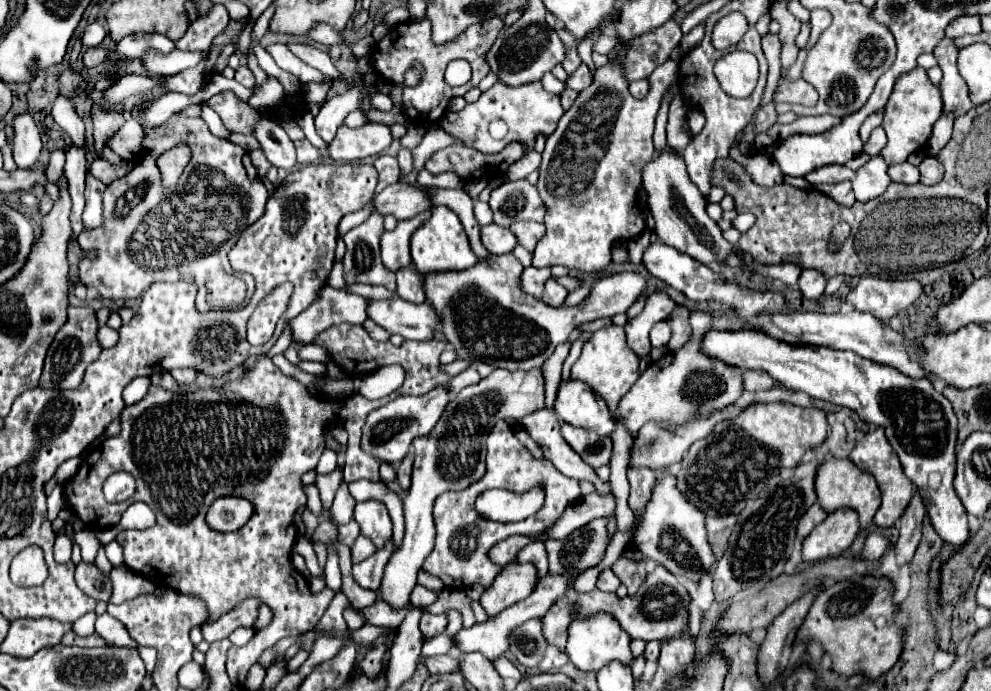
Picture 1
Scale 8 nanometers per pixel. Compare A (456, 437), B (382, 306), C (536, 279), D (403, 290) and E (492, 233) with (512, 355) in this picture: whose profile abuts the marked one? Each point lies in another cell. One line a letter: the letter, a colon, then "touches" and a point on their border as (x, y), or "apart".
A: touches (517, 370)
B: touches (434, 310)
C: touches (521, 288)
D: touches (423, 289)
E: touches (500, 255)

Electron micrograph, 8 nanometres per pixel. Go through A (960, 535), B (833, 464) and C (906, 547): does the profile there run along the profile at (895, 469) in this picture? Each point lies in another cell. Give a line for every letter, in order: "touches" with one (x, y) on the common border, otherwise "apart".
A: touches (897, 457)
B: touches (875, 481)
C: touches (905, 508)

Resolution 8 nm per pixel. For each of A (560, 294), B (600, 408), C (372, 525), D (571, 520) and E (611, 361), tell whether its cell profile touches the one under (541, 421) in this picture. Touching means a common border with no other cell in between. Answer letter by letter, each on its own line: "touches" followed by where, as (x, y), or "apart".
A: apart
B: touches (556, 415)
C: apart
D: touches (602, 494)
E: apart

